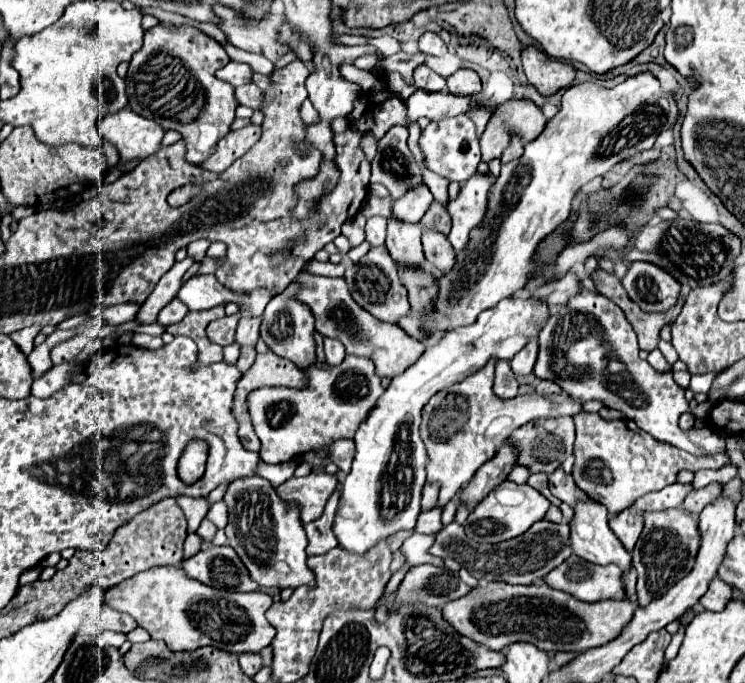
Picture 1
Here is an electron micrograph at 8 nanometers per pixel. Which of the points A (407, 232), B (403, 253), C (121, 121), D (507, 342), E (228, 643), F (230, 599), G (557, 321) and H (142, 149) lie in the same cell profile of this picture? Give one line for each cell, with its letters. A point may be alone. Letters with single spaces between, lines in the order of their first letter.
A B
C H
D
E F
G

